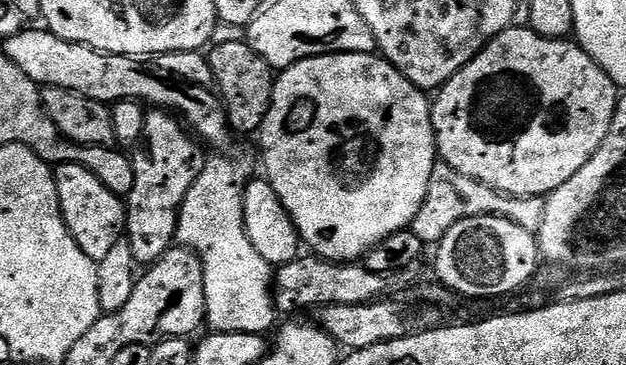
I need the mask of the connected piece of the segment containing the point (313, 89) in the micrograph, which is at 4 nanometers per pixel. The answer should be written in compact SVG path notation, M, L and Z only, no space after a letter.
M380 54L372 55L320 55L314 59L299 61L294 67L286 67L276 76L273 84L273 96L267 117L259 132L261 151L265 154L264 174L269 184L275 189L279 201L283 201L283 209L297 226L302 244L312 254L320 255L322 259L331 259L335 263L351 263L364 260L373 247L377 247L387 237L406 230L425 204L429 189L435 180L433 170L439 167L439 152L437 135L433 131L433 113L431 99L426 92L411 82L411 80L394 67L388 59Z

